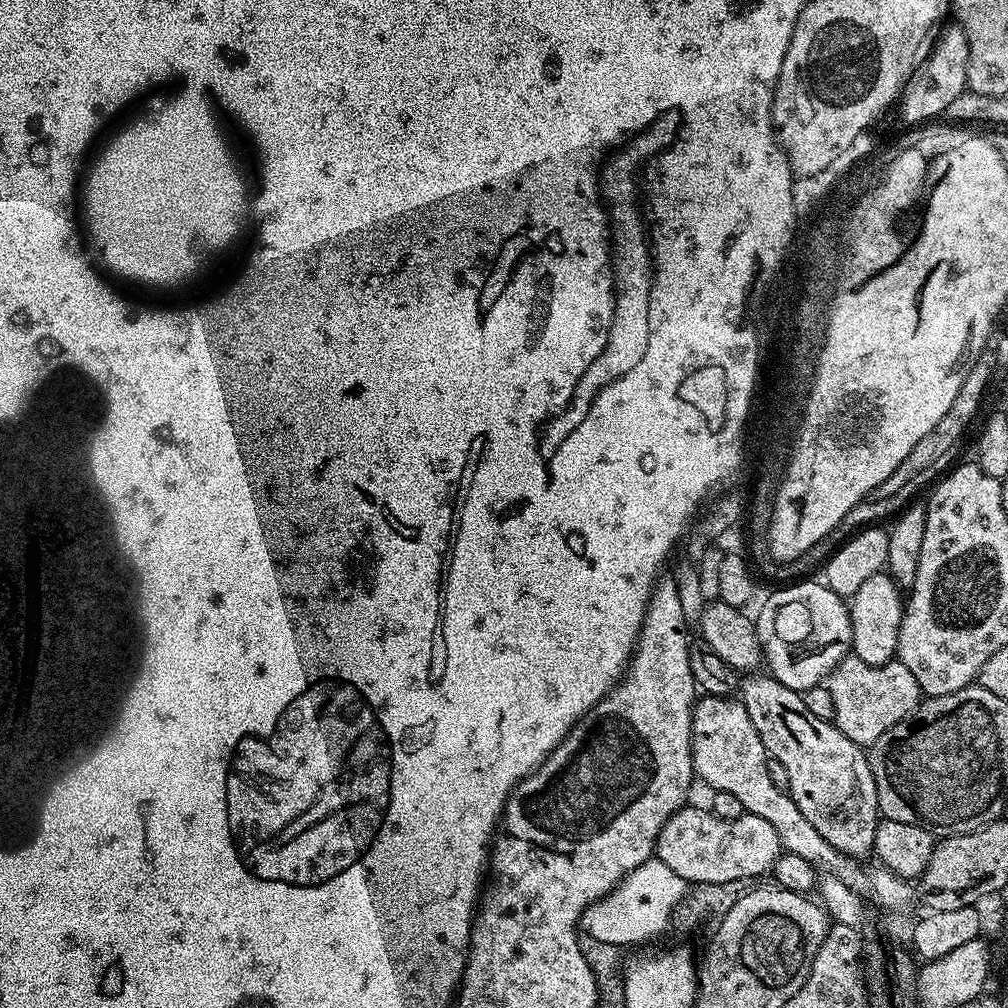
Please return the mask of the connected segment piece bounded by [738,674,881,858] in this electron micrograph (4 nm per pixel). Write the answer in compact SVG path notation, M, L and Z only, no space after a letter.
M748 674L743 677L738 688L738 699L746 706L746 714L750 714L750 722L754 722L754 730L758 730L758 738L762 738L762 746L768 751L771 759L782 762L786 769L786 778L790 778L788 795L802 810L802 818L834 846L842 854L853 858L864 858L874 846L876 825L881 819L878 806L878 790L874 790L874 774L870 774L868 757L865 749L859 744L850 742L846 734L842 734L831 720L823 720L810 714L803 695L778 682L770 674Z

